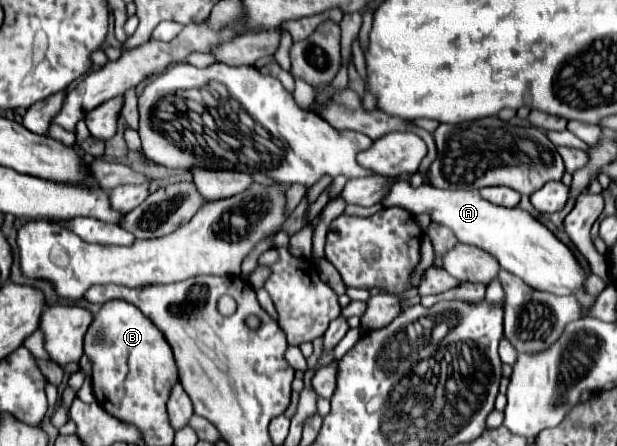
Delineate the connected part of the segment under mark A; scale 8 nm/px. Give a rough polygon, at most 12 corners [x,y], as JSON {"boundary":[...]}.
{"boundary":[[390,181],[382,207],[428,213],[538,291],[594,303],[572,251],[478,191]]}

